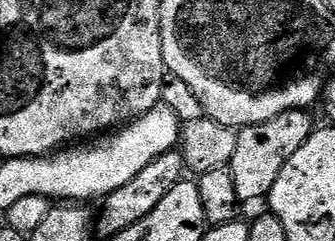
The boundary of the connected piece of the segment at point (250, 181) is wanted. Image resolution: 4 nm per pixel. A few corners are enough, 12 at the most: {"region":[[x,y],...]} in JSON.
{"region":[[291,109],[237,132],[238,199],[263,202],[310,139],[313,114]]}

